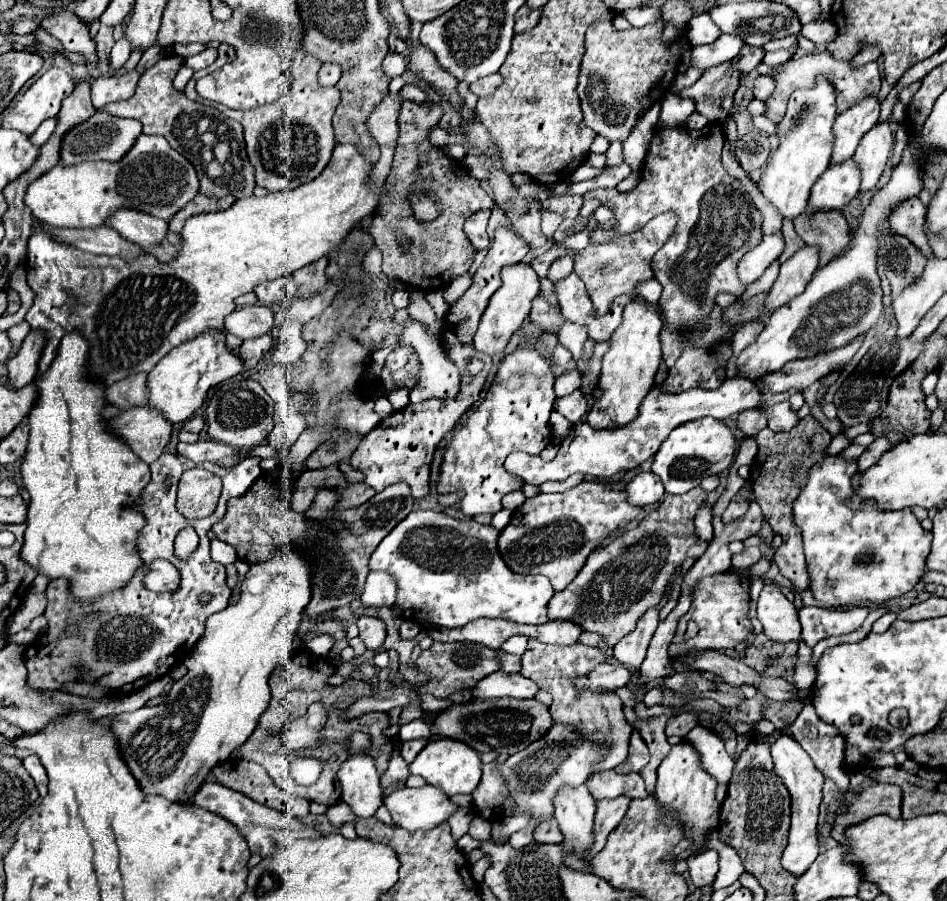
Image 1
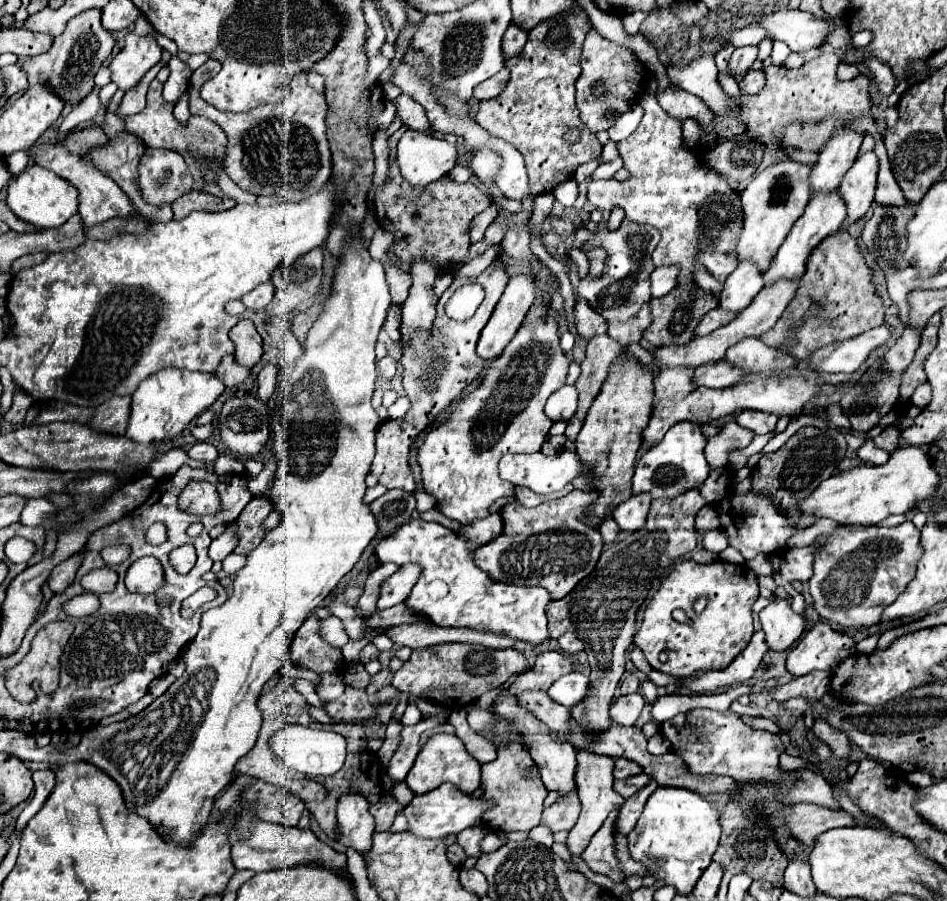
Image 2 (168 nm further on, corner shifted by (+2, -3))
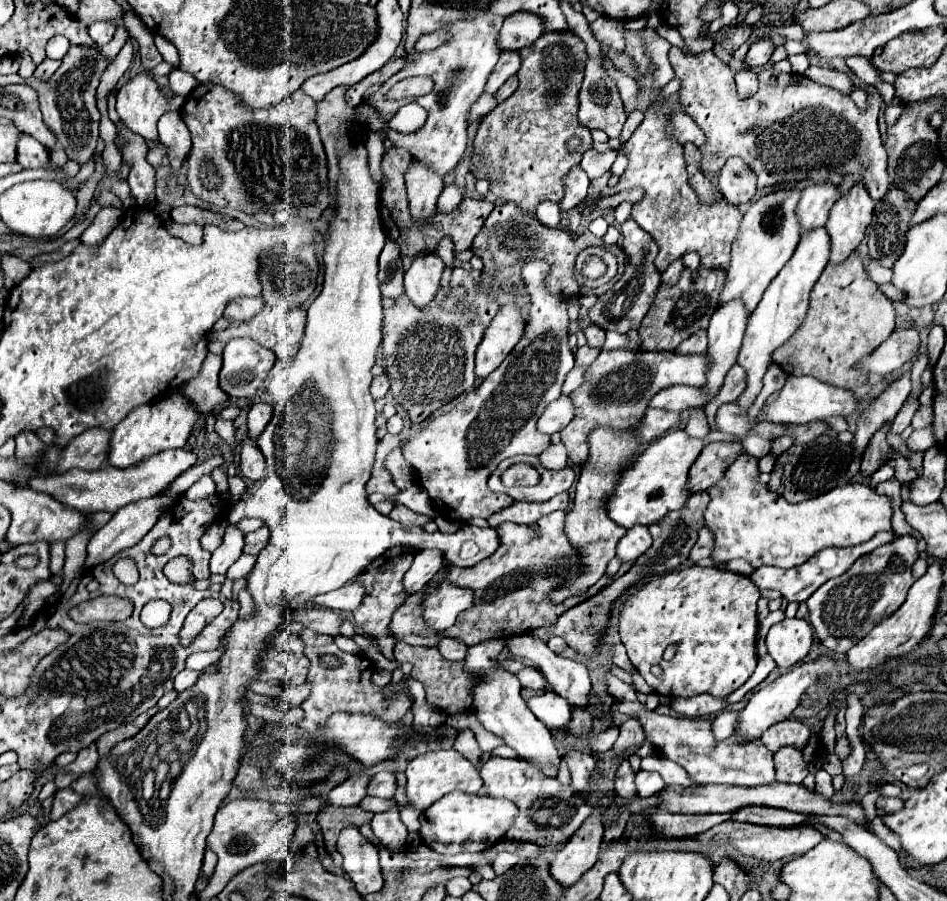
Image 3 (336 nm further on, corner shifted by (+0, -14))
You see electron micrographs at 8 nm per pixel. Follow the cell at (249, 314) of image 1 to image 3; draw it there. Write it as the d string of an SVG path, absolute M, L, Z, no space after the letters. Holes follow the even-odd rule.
M233 338L223 350L219 386L229 398L255 396L273 368L273 362L273 350L263 348L251 338Z

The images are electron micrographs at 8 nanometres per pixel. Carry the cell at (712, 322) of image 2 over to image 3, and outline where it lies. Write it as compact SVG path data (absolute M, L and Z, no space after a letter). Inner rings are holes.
M699 330L697 334L689 336L685 342L677 346L679 354L705 354L707 350L707 334L705 330Z

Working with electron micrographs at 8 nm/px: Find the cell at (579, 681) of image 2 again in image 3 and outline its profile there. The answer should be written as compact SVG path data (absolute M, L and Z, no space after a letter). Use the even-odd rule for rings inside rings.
M545 692L541 696L533 696L527 700L529 710L549 728L561 728L569 722L571 708L565 698L555 692Z

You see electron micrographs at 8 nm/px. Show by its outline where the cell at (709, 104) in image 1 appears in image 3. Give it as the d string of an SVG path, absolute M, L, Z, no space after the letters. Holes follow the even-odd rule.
M765 34L765 40L763 40L763 38L757 38L757 40L751 44L749 52L747 52L747 58L745 58L747 68L757 68L757 66L761 66L761 64L763 64L763 66L769 64L769 58L771 58L773 50L775 50L775 44L771 42L769 34Z

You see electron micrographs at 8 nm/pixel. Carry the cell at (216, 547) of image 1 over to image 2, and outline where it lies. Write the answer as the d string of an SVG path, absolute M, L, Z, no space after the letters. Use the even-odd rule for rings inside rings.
M227 529L223 535L219 535L217 539L211 541L209 557L211 557L213 561L223 561L229 553L233 553L235 545L237 545L237 539L235 539L235 535Z

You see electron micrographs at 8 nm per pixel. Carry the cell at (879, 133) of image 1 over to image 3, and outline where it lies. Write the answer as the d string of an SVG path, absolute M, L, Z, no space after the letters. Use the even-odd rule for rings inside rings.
M855 184L853 190L839 198L829 212L829 220L825 224L827 234L831 238L829 262L843 262L865 238L865 230L871 224L875 202L869 198L863 184Z

